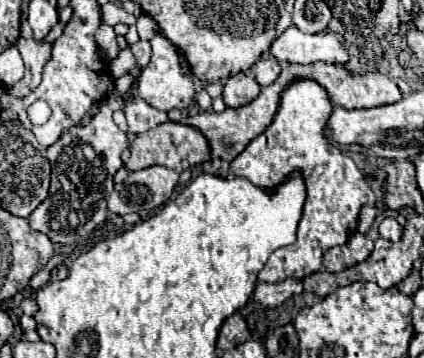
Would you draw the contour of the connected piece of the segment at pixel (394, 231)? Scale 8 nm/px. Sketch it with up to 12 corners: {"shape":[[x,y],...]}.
{"shape":[[395,218],[379,224],[381,238],[397,242],[403,234]]}

